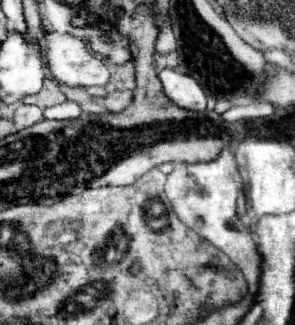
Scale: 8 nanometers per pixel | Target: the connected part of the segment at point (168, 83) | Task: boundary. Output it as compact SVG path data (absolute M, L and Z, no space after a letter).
M165 68L157 74L161 86L163 86L163 94L177 104L179 108L185 110L205 110L205 90L201 88L201 84L197 80L193 80L187 74L179 74L171 68Z

